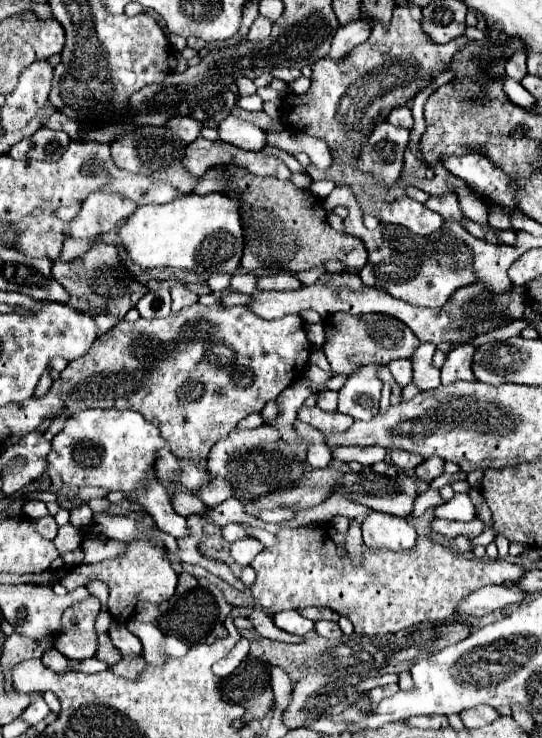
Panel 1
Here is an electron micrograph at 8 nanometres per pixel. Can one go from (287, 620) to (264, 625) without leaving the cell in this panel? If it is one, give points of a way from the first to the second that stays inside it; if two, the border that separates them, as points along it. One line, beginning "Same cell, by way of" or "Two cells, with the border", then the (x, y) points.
Two cells, with the border (272, 614), (275, 625), (277, 625), (279, 629), (287, 631), (287, 633), (292, 633), (293, 635), (298, 635), (304, 638)

